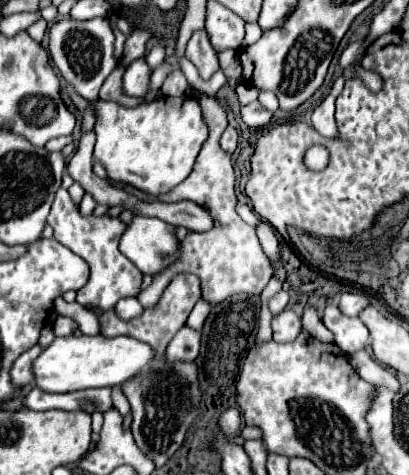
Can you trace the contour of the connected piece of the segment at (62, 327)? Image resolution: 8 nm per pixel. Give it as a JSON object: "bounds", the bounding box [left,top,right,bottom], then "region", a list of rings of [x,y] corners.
{"bounds":[53,317,77,337],"region":[[[57,317],[55,323],[53,323],[53,331],[55,331],[55,335],[61,335],[61,337],[73,335],[75,329],[77,329],[77,323],[75,323],[71,317]]]}

